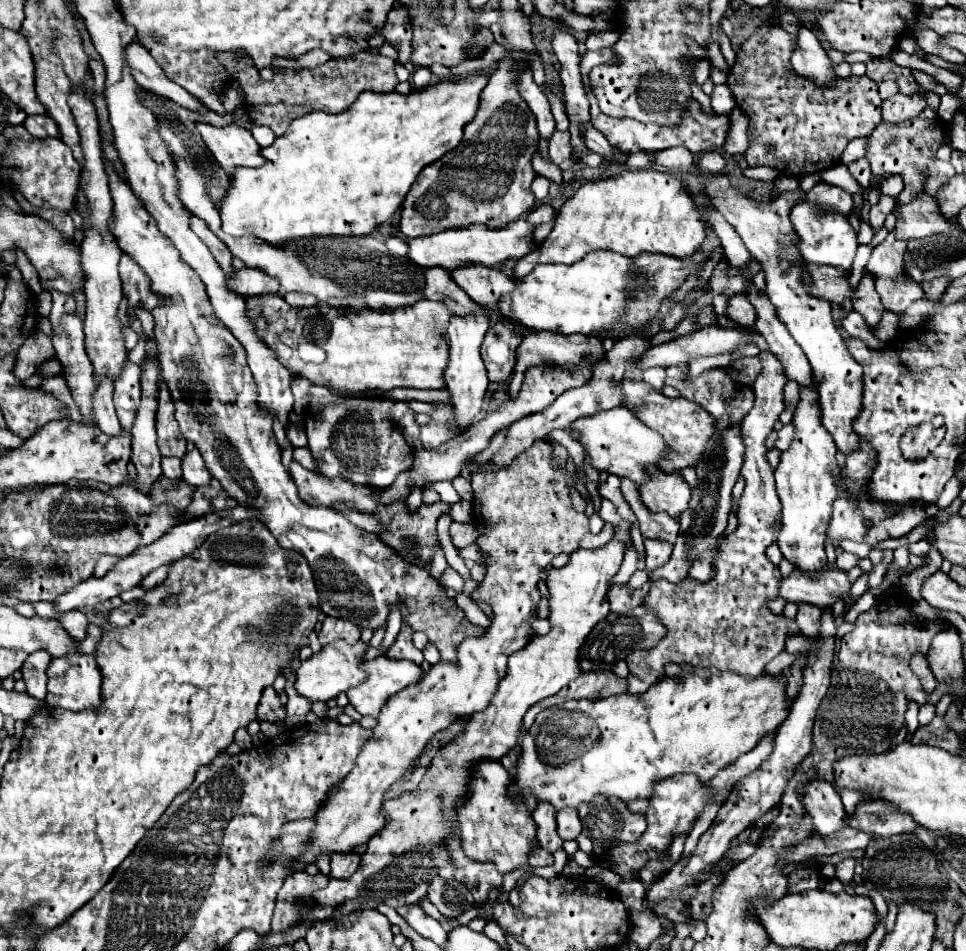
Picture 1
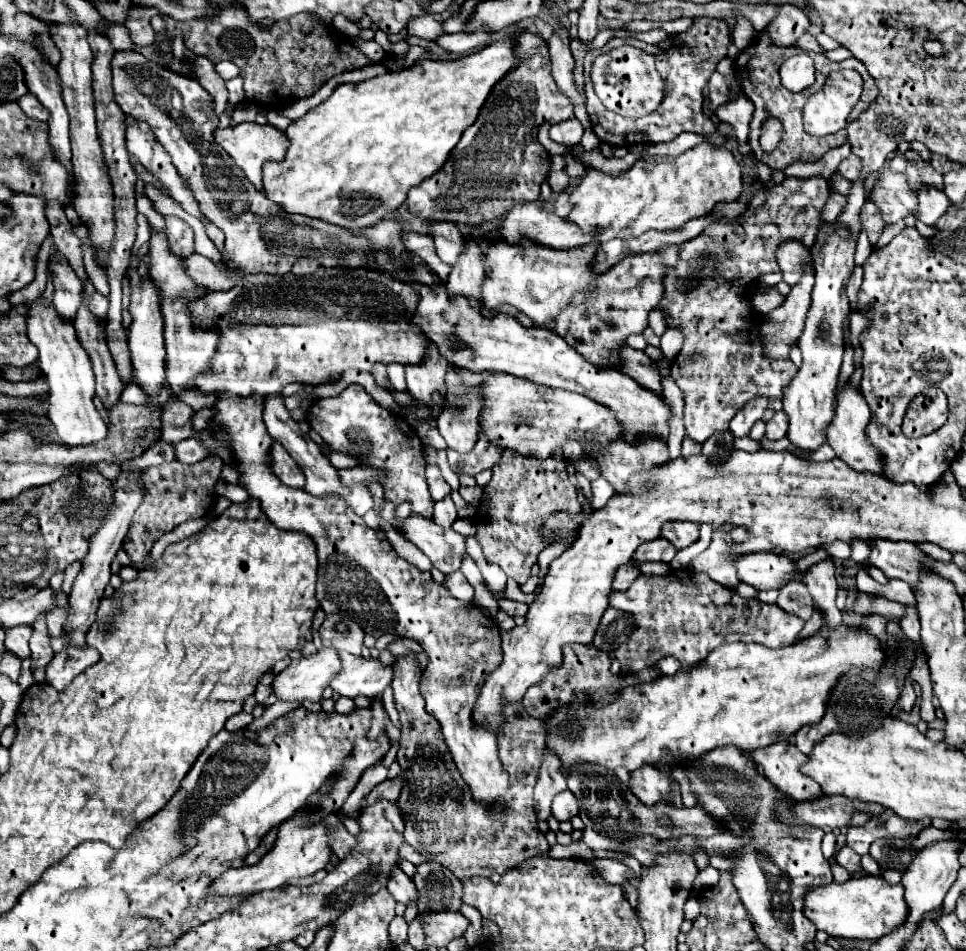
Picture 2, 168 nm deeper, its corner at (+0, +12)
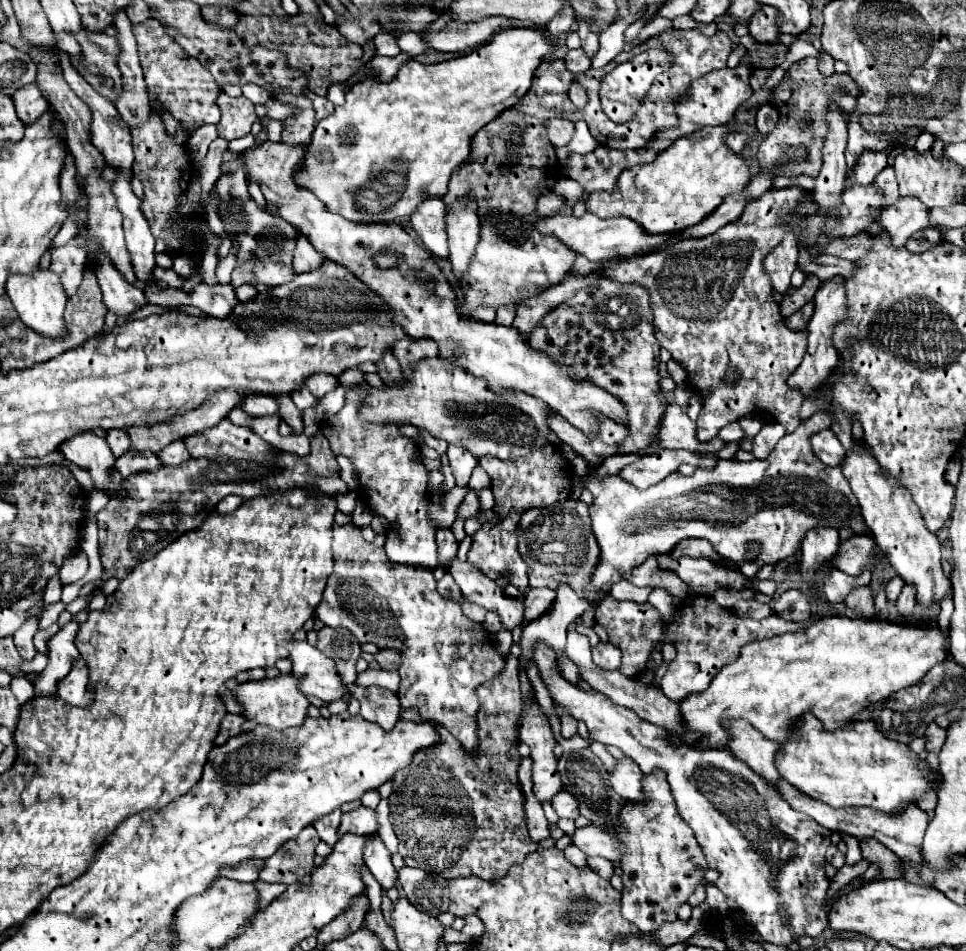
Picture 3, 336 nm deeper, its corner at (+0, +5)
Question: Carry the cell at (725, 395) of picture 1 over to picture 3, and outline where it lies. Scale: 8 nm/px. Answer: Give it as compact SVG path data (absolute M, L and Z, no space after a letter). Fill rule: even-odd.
M772 189L758 199L750 201L734 223L718 229L714 235L706 235L700 239L682 239L666 249L660 249L652 255L632 257L632 259L612 259L602 263L592 263L586 257L578 255L574 267L568 275L584 277L594 271L602 271L602 277L620 281L620 283L638 283L648 287L648 293L654 295L654 325L658 327L656 339L664 349L672 353L676 361L680 361L688 371L688 385L706 393L704 407L698 417L698 439L710 441L718 435L718 431L744 417L746 413L754 415L772 415L774 421L784 425L790 433L800 425L798 409L802 405L802 393L794 391L794 387L786 387L786 379L796 371L806 351L806 331L792 331L786 327L784 317L778 311L778 303L772 297L770 277L764 273L762 261L774 249L786 233L792 233L794 227L802 221L794 217L790 225L778 227L778 217L786 215L798 203L798 197L804 195L802 189ZM728 369L740 371L740 379L734 385L726 385L722 381Z

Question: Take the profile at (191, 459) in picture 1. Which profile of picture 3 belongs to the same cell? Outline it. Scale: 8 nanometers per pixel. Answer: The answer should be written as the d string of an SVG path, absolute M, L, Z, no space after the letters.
M184 441L172 443L172 445L168 445L166 449L158 451L156 455L158 455L158 459L162 461L162 465L174 465L174 467L176 467L176 465L182 465L184 461L190 459L190 453L188 453Z

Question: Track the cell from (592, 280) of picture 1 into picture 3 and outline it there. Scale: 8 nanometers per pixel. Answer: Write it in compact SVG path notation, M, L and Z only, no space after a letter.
M488 213L480 219L480 241L470 259L470 267L464 275L456 277L460 285L460 299L468 307L502 307L502 305L522 305L524 299L540 295L546 287L552 287L562 281L562 277L570 271L578 253L568 249L564 243L554 239L554 235L542 235L536 231L534 223L526 217L516 217L508 213Z

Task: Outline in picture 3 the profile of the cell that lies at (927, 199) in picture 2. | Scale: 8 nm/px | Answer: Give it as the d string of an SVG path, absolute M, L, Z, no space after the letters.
M902 197L896 203L886 205L886 211L882 211L882 219L878 219L878 223L896 247L906 245L912 233L928 227L928 209L918 199Z

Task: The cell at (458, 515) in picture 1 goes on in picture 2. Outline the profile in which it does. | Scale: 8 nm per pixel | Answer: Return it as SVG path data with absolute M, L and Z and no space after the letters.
M446 496L444 500L434 504L434 516L432 518L438 526L444 526L444 528L452 526L452 522L456 520L456 506L454 506L450 496Z

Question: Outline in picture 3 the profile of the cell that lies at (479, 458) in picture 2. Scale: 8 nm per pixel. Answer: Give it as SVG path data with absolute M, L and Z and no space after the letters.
M454 487L454 489L450 489L448 493L442 495L440 503L430 503L428 515L434 521L436 529L452 527L452 523L456 519L456 509L462 503L466 491L468 491L468 487Z

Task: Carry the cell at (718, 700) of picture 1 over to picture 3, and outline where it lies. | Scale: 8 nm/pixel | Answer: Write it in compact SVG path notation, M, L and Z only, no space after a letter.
M840 615L824 617L800 631L748 643L734 663L728 663L718 671L716 679L704 693L694 693L680 701L680 711L690 731L700 731L706 735L698 745L694 745L696 749L726 747L728 735L722 727L722 721L736 717L748 717L748 723L764 737L782 743L782 727L792 725L804 711L814 711L824 727L832 731L842 723L848 723L848 719L854 719L854 715L858 715L862 709L888 699L902 687L916 685L934 665L948 657L948 651L950 643L940 631L936 615L926 615L916 623L892 623L888 619L864 617L850 619Z

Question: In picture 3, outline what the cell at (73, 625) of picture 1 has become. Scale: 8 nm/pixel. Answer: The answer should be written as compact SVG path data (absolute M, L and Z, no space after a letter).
M54 623L52 627L48 627L48 629L40 629L40 631L34 635L34 647L36 647L38 653L44 653L44 651L46 651L46 643L52 639L52 635L58 633L58 629L60 629L60 627Z

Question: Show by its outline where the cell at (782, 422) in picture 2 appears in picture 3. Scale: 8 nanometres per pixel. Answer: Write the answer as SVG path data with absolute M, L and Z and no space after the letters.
M766 423L762 431L752 441L752 453L756 459L766 459L766 455L776 447L780 437L786 435L786 429L782 429L780 423Z

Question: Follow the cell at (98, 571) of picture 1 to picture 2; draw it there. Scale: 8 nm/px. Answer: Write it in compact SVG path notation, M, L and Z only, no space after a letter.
M76 561L66 568L64 571L64 580L62 583L62 590L65 594L70 593L73 583L81 570L82 563L80 561Z

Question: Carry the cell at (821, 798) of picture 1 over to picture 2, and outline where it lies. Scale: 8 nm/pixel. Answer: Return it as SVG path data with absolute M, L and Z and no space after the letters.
M776 742L768 748L754 750L752 754L758 766L764 770L764 776L796 802L814 802L824 796L818 782L800 772L800 766L806 764L808 756L802 754L794 744Z

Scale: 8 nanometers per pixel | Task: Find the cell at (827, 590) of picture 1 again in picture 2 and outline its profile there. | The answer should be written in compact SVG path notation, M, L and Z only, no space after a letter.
M756 552L736 562L738 580L754 586L756 590L784 588L790 580L802 580L806 570L798 570L798 562L786 554Z

